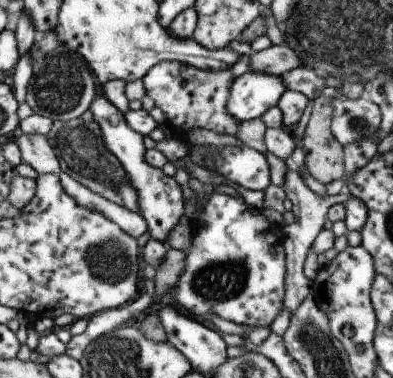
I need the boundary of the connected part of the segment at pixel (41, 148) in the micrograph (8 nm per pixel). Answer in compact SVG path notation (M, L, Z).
M24 133L16 143L21 150L22 163L31 166L38 175L59 175L63 172L62 164L57 161L46 136Z

